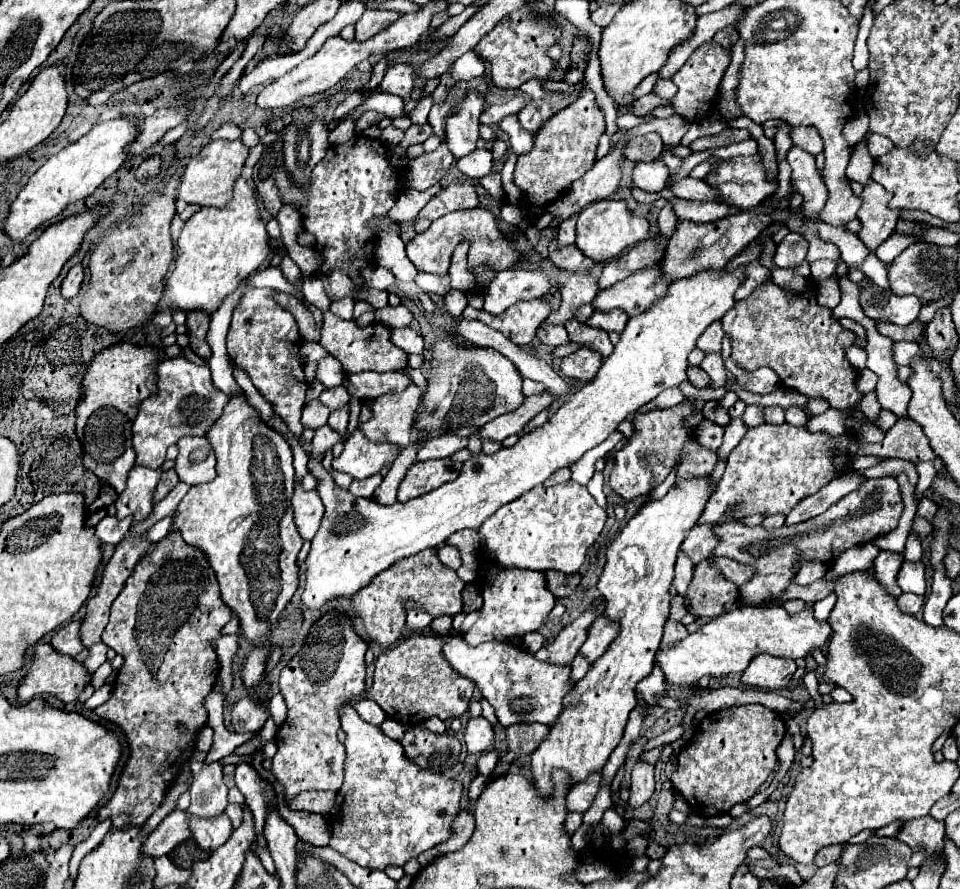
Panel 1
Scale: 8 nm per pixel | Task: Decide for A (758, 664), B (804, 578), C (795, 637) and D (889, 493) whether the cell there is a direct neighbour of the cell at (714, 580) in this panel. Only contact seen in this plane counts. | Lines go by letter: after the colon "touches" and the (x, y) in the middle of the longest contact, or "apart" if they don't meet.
A: apart
B: apart
C: touches (721, 613)
D: touches (738, 593)

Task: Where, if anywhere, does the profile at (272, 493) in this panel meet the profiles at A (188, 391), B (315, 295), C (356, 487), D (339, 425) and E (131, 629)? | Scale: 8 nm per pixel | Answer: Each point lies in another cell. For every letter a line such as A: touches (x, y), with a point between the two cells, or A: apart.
A: touches (218, 416)
B: apart
C: apart
D: apart
E: touches (209, 568)

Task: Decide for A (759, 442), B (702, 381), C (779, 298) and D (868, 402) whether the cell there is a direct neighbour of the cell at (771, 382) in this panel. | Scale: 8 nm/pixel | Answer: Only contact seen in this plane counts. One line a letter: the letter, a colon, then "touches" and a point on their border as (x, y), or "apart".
A: apart
B: apart
C: touches (756, 369)
D: apart

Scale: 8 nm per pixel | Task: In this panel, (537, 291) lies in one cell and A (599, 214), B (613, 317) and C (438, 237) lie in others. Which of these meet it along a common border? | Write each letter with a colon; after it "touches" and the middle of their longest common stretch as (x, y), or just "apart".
A: apart
B: apart
C: touches (505, 269)

